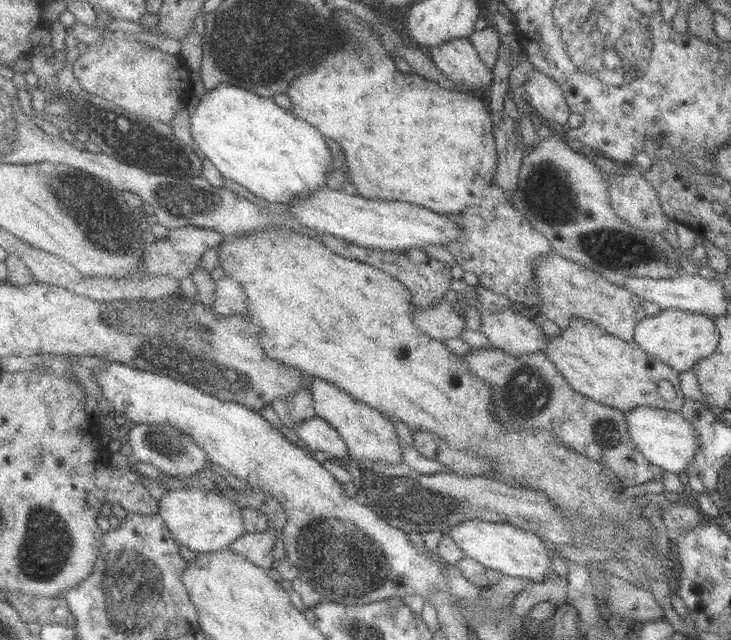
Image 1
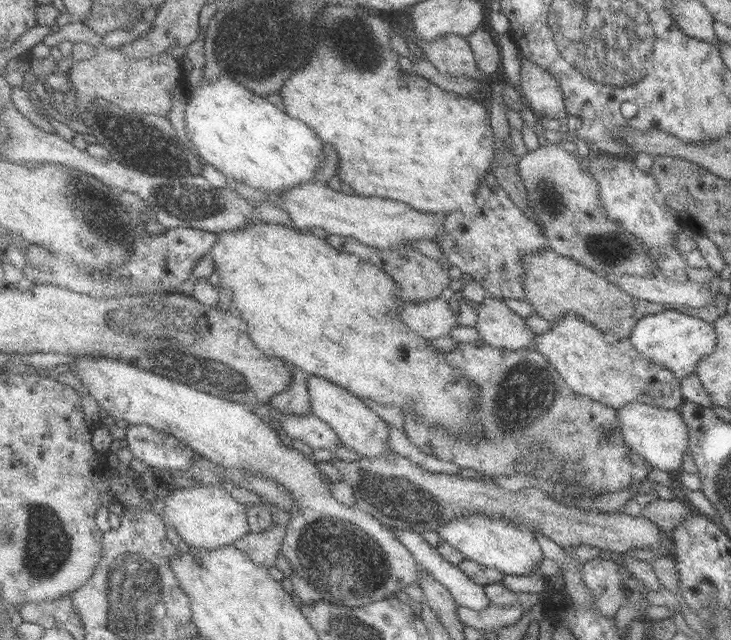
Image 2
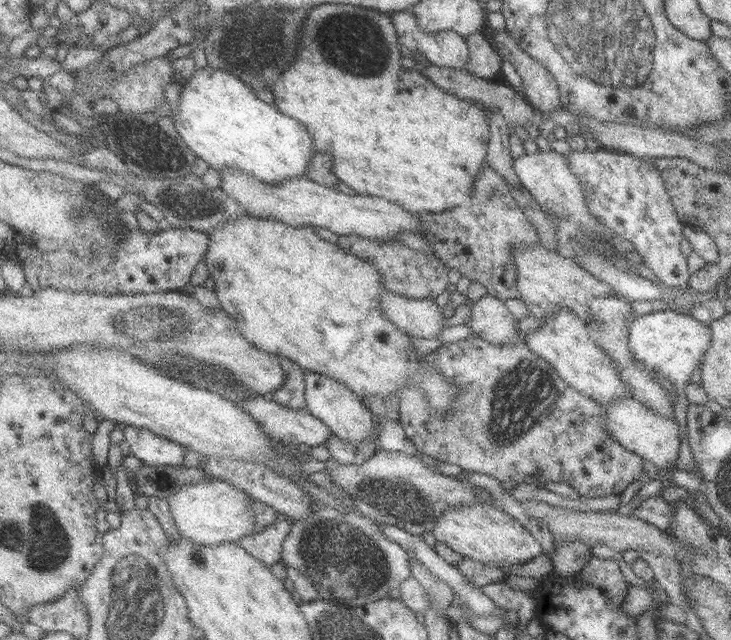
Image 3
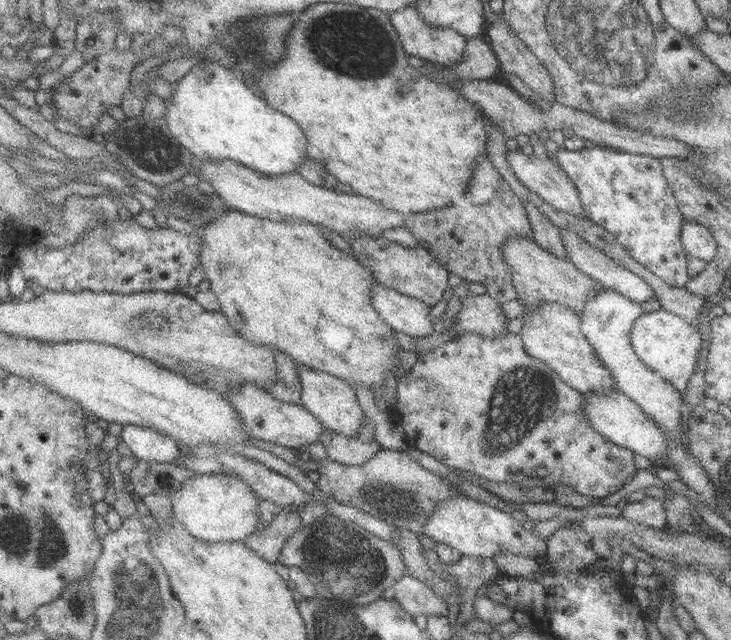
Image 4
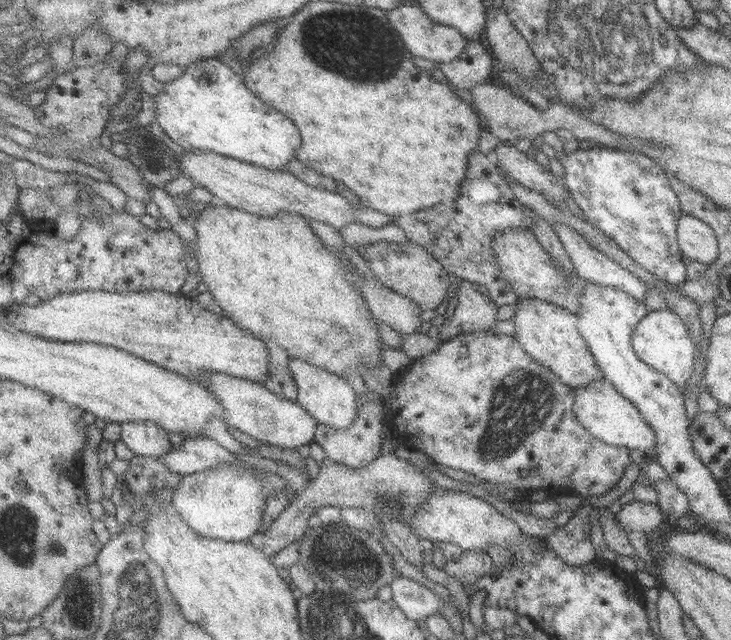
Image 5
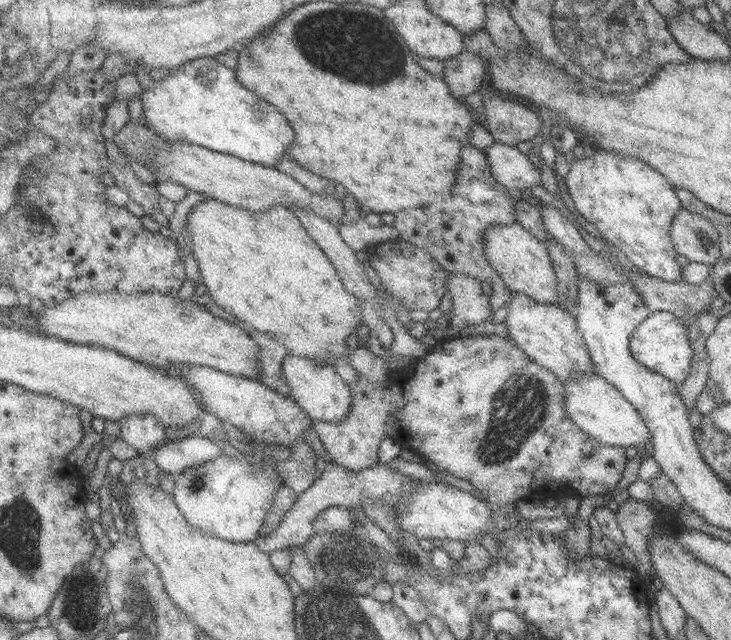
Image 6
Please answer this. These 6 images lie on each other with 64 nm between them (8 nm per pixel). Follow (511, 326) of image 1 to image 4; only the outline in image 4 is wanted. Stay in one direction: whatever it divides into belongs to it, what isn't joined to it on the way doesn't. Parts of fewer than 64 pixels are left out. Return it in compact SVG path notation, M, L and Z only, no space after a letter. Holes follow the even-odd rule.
M469 292L464 298L462 298L463 307L459 314L456 316L456 321L451 330L461 333L482 333L488 336L488 338L502 338L502 335L508 333L506 330L506 324L510 321L506 316L506 310L502 306L502 302L493 298L488 292L482 295Z

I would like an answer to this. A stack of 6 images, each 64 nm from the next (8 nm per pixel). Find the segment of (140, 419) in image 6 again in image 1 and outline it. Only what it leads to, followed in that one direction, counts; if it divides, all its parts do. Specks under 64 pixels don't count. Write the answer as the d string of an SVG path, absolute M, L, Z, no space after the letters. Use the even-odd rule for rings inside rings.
M153 424L134 425L129 432L129 442L134 450L135 460L141 460L142 462L152 464L161 472L171 474L172 476L199 474L200 472L204 472L205 468L210 467L210 464L212 464L212 460L208 456L207 450L204 450L199 444L196 444L196 441L192 436L180 432L175 426L170 424L166 427Z

